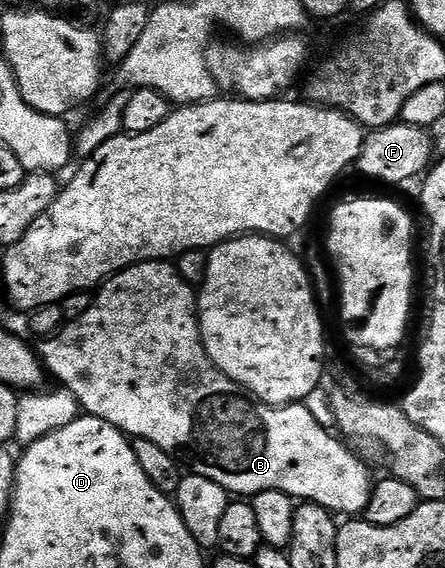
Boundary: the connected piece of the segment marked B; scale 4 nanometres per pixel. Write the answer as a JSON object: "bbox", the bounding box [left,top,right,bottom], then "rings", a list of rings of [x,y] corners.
{"bbox":[38,260,374,518],"rings":[[[147,260],[145,264],[136,264],[132,268],[126,268],[123,272],[116,273],[115,276],[109,276],[99,291],[95,293],[90,310],[86,310],[86,314],[82,314],[82,318],[65,323],[59,332],[39,341],[38,355],[47,375],[51,379],[53,376],[59,387],[74,394],[74,398],[87,415],[102,418],[102,422],[110,422],[110,426],[114,426],[129,438],[154,442],[154,446],[162,446],[162,450],[166,450],[166,454],[179,460],[191,475],[210,478],[210,482],[218,482],[218,486],[222,486],[233,497],[251,498],[258,495],[259,492],[278,490],[297,501],[317,504],[327,508],[333,514],[339,514],[341,517],[344,515],[344,518],[359,517],[370,502],[374,480],[373,477],[368,477],[367,466],[359,460],[361,457],[343,439],[337,438],[329,429],[318,426],[318,422],[314,422],[310,410],[306,410],[304,403],[283,406],[259,403],[245,395],[225,372],[216,369],[216,365],[212,363],[208,351],[204,348],[204,340],[200,336],[197,293],[194,291],[193,285],[187,284],[176,273],[175,267],[171,263],[163,260]]]}

